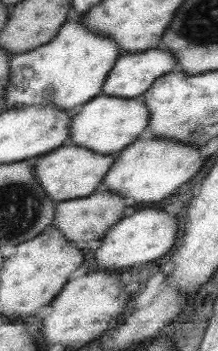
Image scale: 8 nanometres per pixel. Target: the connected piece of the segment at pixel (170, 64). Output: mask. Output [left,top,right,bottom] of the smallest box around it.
[103,47,177,98]

